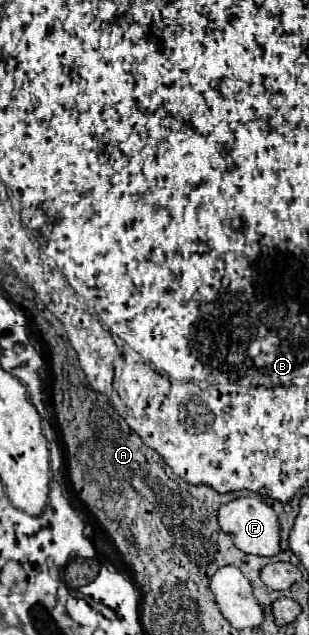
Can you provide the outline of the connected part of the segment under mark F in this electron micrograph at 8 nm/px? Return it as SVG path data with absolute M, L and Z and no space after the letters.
M240 497L218 509L218 523L224 533L228 533L234 545L250 555L274 557L280 553L280 521L272 507L268 507L258 497Z

